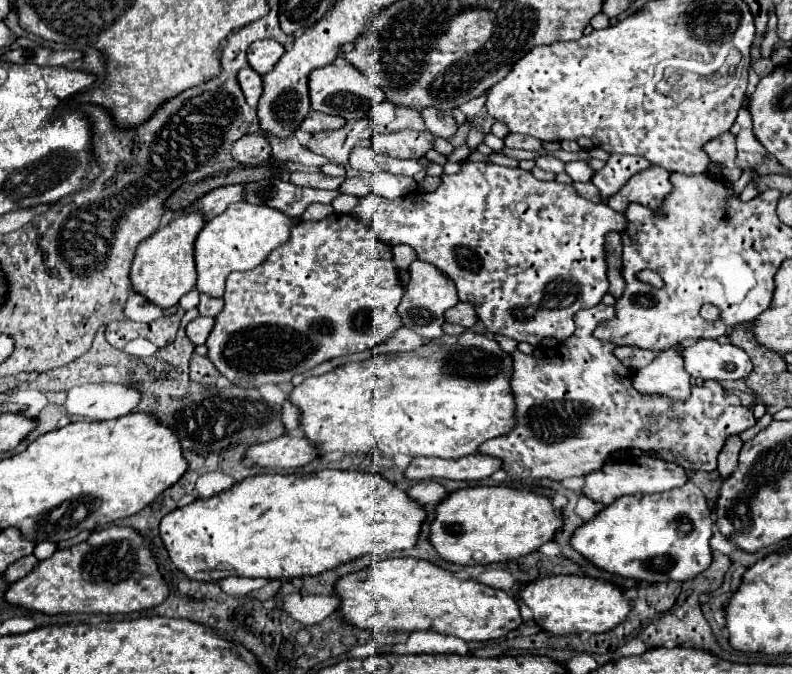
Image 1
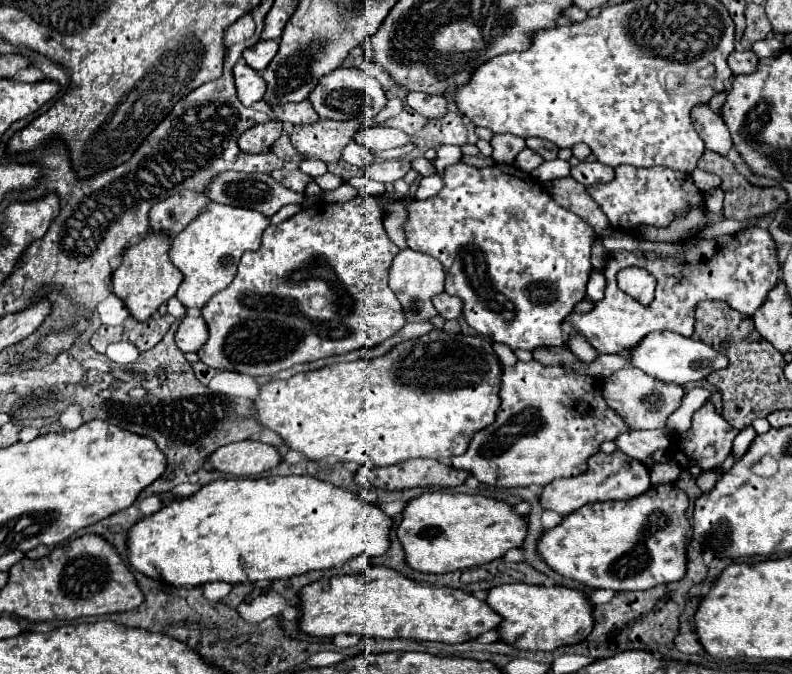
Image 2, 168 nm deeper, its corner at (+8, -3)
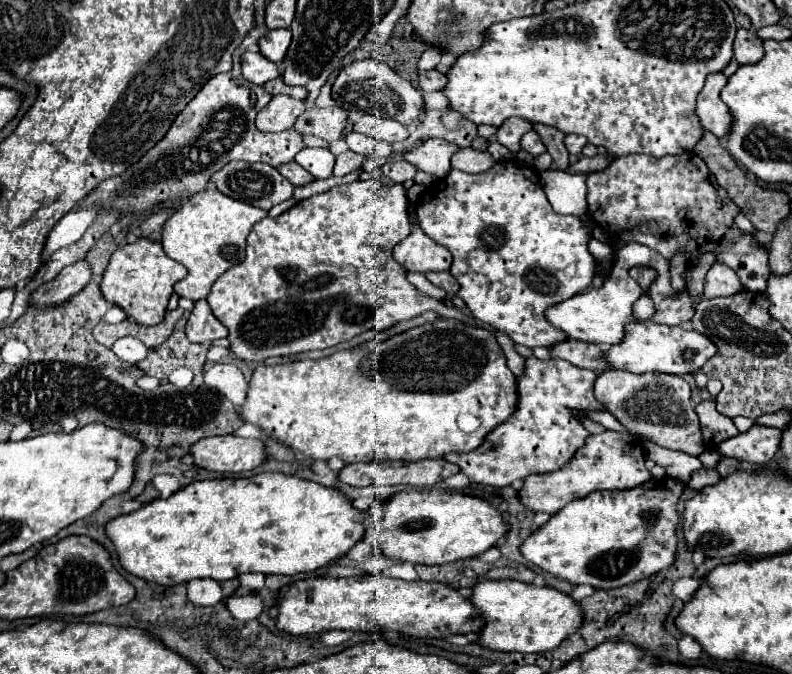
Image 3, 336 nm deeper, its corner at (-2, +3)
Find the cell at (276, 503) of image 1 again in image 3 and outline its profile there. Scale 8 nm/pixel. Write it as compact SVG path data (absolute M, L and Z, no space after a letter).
M273 471L253 477L195 481L167 499L155 499L139 511L109 521L105 531L129 573L159 585L179 585L197 577L227 581L243 573L295 575L317 571L347 555L365 537L367 527L361 525L365 519L367 511L353 507L343 491Z

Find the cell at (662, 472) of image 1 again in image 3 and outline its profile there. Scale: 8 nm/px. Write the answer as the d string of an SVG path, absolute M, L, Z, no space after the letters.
M605 431L601 435L589 435L585 447L575 453L575 457L559 471L545 475L531 475L525 479L523 489L519 491L519 499L527 509L557 513L573 499L581 499L593 491L617 491L617 489L633 489L651 479L649 469L645 467L643 449L631 445L629 435L619 435L613 431Z

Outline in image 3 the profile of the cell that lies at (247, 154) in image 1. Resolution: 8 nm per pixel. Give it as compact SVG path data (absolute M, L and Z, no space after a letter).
M277 95L271 99L267 107L263 107L257 115L257 129L261 133L281 133L285 129L293 129L297 117L305 111L305 103L291 99L287 95Z

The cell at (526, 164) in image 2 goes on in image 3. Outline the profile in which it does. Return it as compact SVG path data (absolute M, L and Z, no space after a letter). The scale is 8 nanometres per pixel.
M529 131L529 133L523 135L521 147L523 147L523 151L531 153L533 157L539 157L541 153L545 153L545 145L539 141L539 135L535 131Z

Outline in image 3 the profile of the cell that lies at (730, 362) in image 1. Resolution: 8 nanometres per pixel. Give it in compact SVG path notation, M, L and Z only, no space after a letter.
M647 321L647 323L627 325L623 341L619 345L613 345L605 353L605 359L611 361L615 369L627 369L631 373L659 371L671 375L687 375L687 373L697 373L715 353L717 353L715 343L701 333Z

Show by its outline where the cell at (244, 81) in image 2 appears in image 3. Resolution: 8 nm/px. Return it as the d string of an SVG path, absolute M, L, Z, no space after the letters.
M245 51L241 57L243 77L253 85L265 85L271 79L279 77L277 65L273 61L267 61L259 51Z

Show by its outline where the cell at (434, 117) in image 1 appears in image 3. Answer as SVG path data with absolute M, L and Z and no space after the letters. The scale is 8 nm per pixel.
M437 69L419 73L419 89L421 89L423 93L429 93L429 91L441 91L445 85L447 85L447 77L445 77L443 73L439 73Z

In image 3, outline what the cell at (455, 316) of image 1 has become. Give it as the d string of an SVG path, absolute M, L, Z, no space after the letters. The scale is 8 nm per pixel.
M427 273L427 279L433 285L441 287L443 291L447 291L449 295L455 295L459 291L459 283L455 281L455 277L451 273Z

